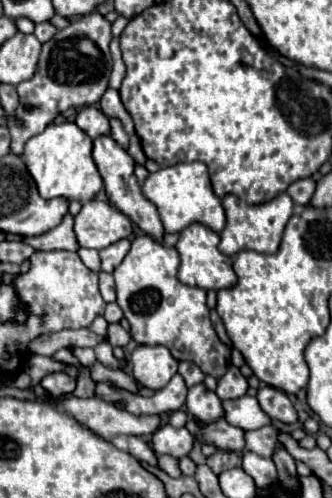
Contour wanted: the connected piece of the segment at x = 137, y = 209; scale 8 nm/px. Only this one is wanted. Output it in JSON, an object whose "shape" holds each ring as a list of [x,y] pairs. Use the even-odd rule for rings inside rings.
{"shape":[[[102,135],[98,139],[94,139],[94,149],[92,149],[92,155],[94,155],[94,163],[104,179],[104,191],[110,199],[110,203],[120,209],[124,215],[130,217],[130,221],[134,225],[138,225],[146,235],[150,235],[152,239],[156,239],[158,243],[164,243],[164,227],[162,227],[162,221],[158,217],[158,211],[156,207],[142,195],[140,191],[140,185],[136,181],[136,175],[134,175],[134,159],[126,153],[126,149],[122,149],[110,135]]]}

